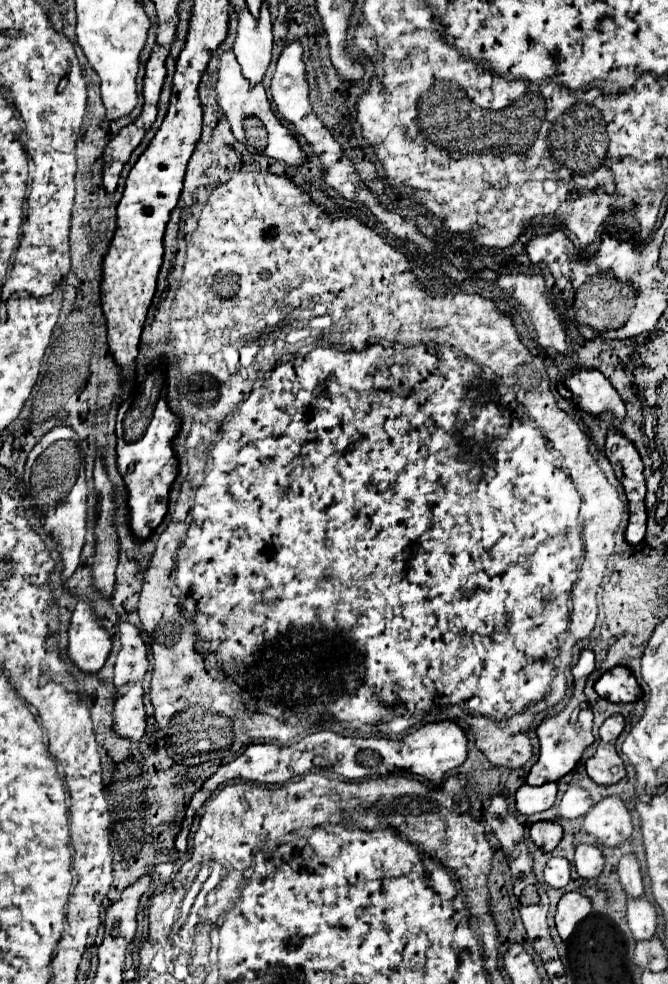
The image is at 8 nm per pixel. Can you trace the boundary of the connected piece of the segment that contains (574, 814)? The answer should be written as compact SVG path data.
M570 786L560 800L560 816L562 818L578 818L584 816L592 808L592 796L588 790L580 786Z

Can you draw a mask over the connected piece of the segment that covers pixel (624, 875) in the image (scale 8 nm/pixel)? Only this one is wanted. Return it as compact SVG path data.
M626 854L622 856L620 864L618 864L618 876L620 882L628 894L628 898L640 898L640 894L644 892L644 876L642 876L642 868L640 862L634 854Z

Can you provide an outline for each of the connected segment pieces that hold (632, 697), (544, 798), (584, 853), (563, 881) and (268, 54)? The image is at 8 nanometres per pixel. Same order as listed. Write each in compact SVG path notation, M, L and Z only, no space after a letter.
M616 666L608 670L596 684L594 690L600 698L610 702L636 702L642 698L642 688L638 686L632 670L624 666Z
M546 782L542 786L524 784L516 792L516 808L520 814L536 814L548 810L556 802L558 786L556 782Z
M580 844L576 848L576 856L574 856L574 866L576 872L584 878L584 880L594 880L598 878L598 874L604 868L604 856L602 850L596 844Z
M550 858L544 870L544 880L552 888L564 888L570 882L570 862L566 858Z
M264 2L264 8L260 12L260 20L256 20L248 8L240 12L238 22L238 36L234 42L234 54L238 64L242 66L244 78L250 80L252 86L260 84L266 68L272 60L272 20L268 12L268 4Z

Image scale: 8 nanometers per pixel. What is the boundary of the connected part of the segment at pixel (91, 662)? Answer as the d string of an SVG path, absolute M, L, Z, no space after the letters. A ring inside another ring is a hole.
M78 600L72 614L68 638L68 656L80 670L92 674L104 666L112 650L112 636L100 624L100 618L94 614L88 600Z

